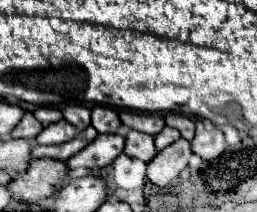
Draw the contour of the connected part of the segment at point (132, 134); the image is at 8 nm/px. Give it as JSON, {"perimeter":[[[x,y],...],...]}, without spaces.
{"perimeter":[[[128,131],[126,133],[126,149],[124,153],[128,157],[140,159],[144,163],[152,161],[156,155],[156,147],[154,147],[154,137],[140,133],[140,131]]]}

